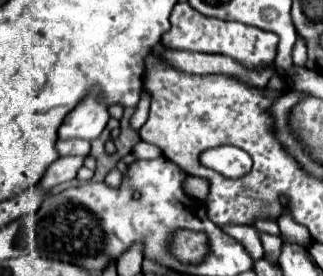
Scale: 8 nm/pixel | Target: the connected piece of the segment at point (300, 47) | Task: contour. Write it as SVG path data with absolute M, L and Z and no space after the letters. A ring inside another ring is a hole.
M296 34L296 44L294 44L294 50L292 50L292 62L294 62L294 66L306 64L306 42L302 40L300 34Z

